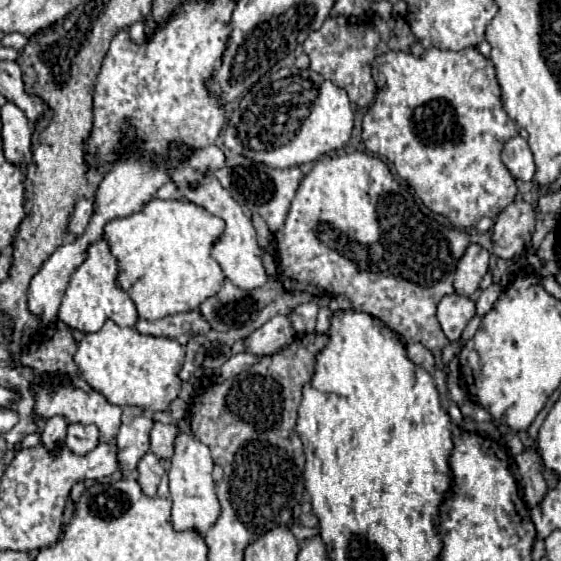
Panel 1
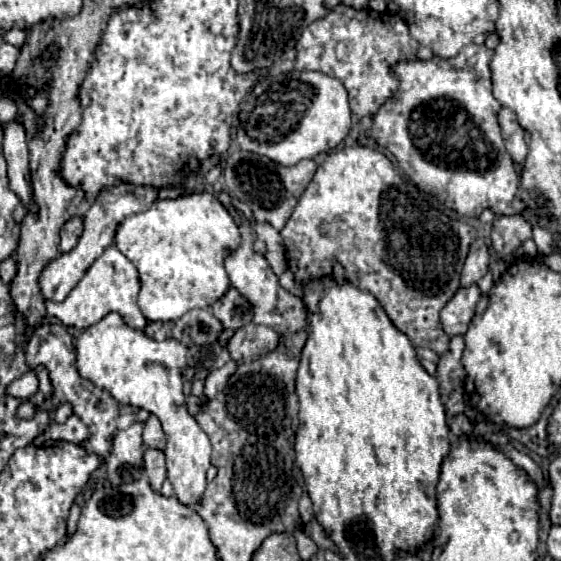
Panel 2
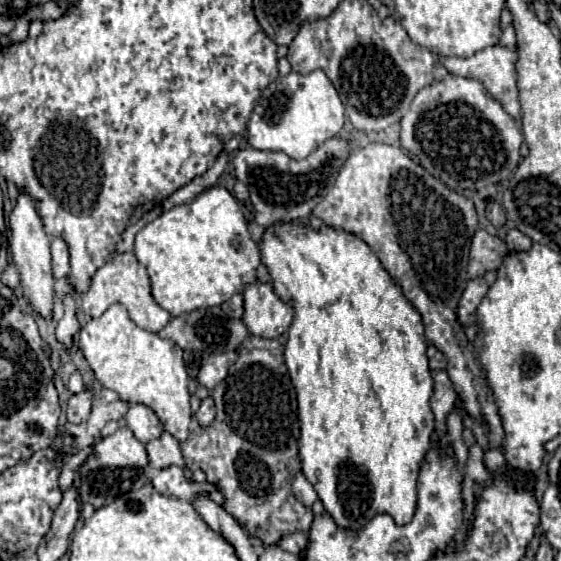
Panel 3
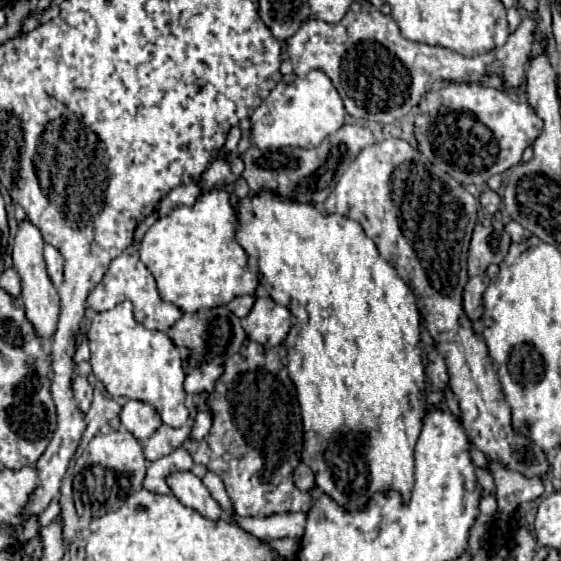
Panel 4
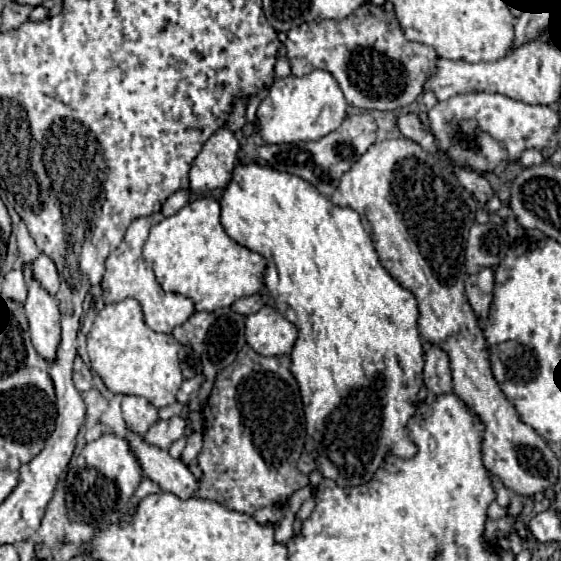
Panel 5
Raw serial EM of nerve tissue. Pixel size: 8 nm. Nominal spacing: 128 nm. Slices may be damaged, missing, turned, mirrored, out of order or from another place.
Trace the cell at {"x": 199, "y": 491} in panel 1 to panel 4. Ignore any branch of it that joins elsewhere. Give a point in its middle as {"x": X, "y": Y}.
{"x": 139, "y": 364}

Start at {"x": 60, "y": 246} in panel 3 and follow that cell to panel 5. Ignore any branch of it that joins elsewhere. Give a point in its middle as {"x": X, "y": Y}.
{"x": 44, "y": 271}

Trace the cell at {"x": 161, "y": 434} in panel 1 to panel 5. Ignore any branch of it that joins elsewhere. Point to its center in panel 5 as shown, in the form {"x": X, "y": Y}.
{"x": 140, "y": 416}

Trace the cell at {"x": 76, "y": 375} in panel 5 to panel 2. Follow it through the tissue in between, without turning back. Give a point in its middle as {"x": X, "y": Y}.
{"x": 75, "y": 431}

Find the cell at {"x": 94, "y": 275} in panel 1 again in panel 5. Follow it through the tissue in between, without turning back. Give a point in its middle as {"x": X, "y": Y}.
{"x": 128, "y": 275}

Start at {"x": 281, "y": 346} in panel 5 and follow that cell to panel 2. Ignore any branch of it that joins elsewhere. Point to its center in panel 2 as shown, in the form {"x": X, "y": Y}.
{"x": 250, "y": 274}

